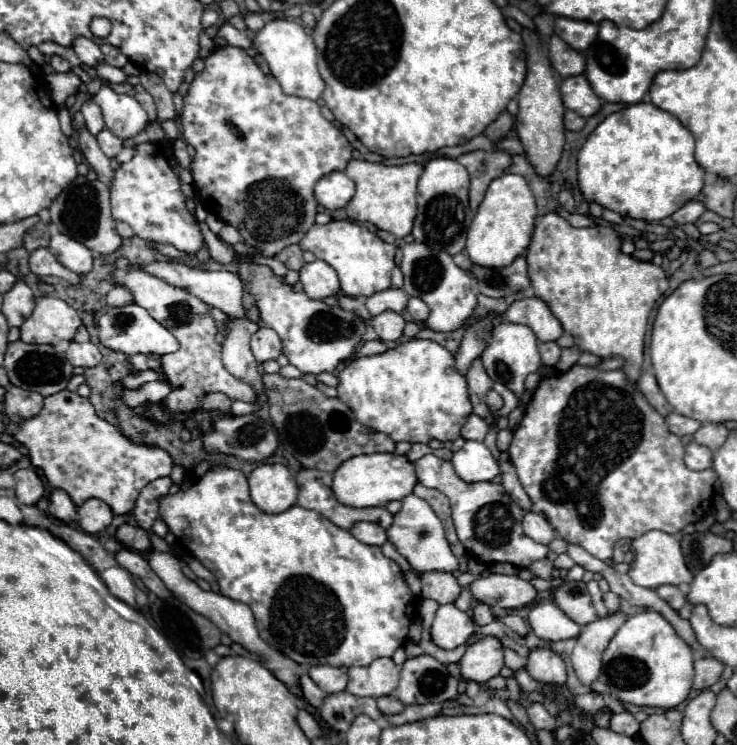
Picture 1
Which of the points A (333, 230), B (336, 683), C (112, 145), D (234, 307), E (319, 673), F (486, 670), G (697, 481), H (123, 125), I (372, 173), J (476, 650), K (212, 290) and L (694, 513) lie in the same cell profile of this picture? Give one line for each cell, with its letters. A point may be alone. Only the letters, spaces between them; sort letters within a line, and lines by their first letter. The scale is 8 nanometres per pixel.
A
B E
C
D K
F J
G L
H
I

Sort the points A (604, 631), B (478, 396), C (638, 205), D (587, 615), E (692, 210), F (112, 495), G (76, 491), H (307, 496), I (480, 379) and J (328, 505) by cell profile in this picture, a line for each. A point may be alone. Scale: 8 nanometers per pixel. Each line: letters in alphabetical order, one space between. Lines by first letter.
A
B I
C
D
E
F G
H J

